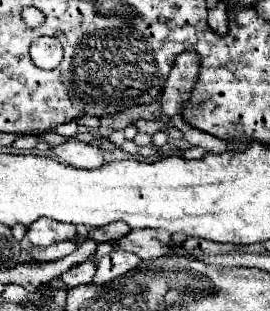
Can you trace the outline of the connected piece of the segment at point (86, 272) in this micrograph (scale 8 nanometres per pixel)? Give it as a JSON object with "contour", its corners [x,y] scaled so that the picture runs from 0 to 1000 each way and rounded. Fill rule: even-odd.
{"contour":[[[322,836],[307,849],[285,849],[270,855],[263,868],[233,875],[219,894],[241,920],[270,926],[270,920],[300,920],[300,913],[330,913],[344,900],[344,881],[352,881],[352,842],[344,836]]]}

